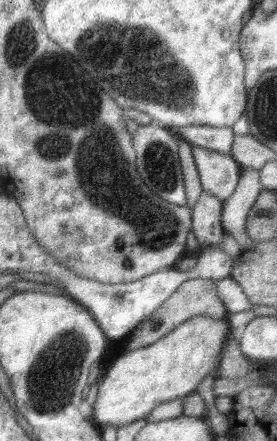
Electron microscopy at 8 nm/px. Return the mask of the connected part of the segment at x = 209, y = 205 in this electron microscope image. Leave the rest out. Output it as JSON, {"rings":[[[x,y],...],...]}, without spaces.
{"rings":[[[202,190],[201,196],[197,198],[197,202],[192,210],[192,233],[197,238],[197,249],[193,249],[192,251],[201,250],[203,244],[218,245],[224,240],[226,232],[222,227],[223,207],[224,200],[220,200]]]}

